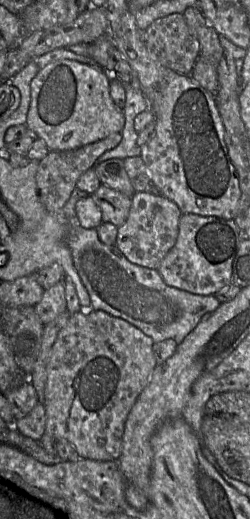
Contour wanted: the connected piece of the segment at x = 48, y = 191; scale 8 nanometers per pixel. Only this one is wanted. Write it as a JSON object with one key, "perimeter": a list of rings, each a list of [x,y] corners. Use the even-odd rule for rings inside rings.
{"perimeter":[[[114,133],[102,140],[71,151],[49,151],[43,159],[39,160],[36,183],[40,200],[46,209],[50,212],[62,212],[80,176],[93,168],[97,159],[106,151],[115,148],[121,139],[121,133]]]}

